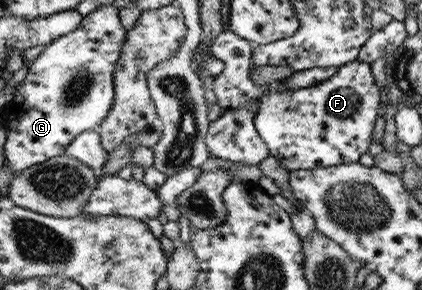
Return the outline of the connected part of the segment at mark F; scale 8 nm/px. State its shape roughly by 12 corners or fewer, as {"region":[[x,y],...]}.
{"region":[[370,64],[275,80],[253,122],[289,171],[354,163],[380,111]]}

